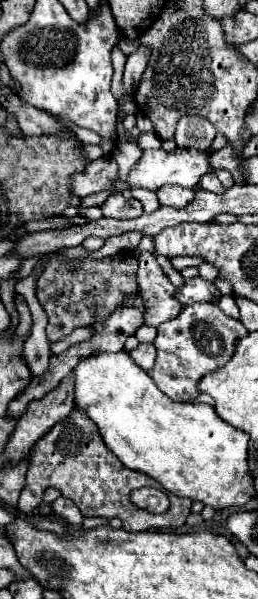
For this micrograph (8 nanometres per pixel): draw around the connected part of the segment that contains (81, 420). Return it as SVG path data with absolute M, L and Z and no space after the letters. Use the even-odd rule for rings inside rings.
M73 410L67 420L55 424L31 448L29 458L27 458L25 488L21 490L17 510L19 514L33 516L35 508L43 500L43 492L47 488L57 488L61 490L63 496L71 498L77 504L83 516L121 518L123 528L127 532L143 532L143 530L153 530L153 528L179 528L185 524L185 518L191 512L191 500L171 496L169 498L171 506L165 514L151 514L151 512L137 508L129 500L129 494L143 486L153 486L153 488L163 490L163 486L159 486L159 482L153 480L151 476L145 476L143 472L129 470L127 466L123 466L121 460L113 456L109 448L105 448L93 422L83 412Z

